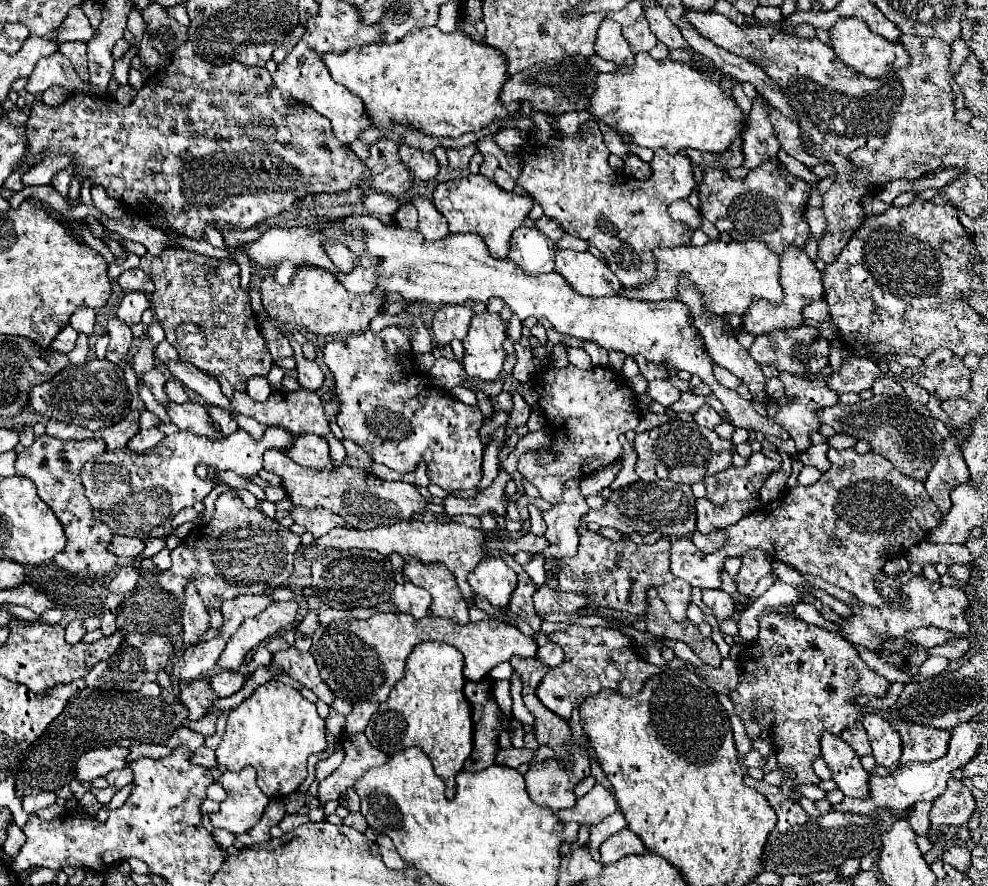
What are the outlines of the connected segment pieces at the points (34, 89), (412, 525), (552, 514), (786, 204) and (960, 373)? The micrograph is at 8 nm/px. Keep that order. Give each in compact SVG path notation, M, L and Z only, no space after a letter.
M56 51L54 55L48 55L48 57L42 57L36 65L36 69L32 71L30 79L28 79L28 85L26 85L26 91L30 91L32 95L40 93L40 91L46 91L50 85L60 85L60 87L66 87L68 91L76 93L76 91L82 91L82 93L92 93L90 87L86 87L82 83L82 79L76 75L70 59L66 59L60 51Z
M404 521L404 523L396 523L396 525L388 525L388 527L376 527L370 531L356 531L356 529L348 529L348 527L334 527L330 533L322 535L322 539L314 539L312 545L302 549L302 557L306 561L314 561L318 559L322 553L330 551L330 549L374 549L382 555L392 555L398 553L402 557L406 555L414 555L416 559L422 559L422 563L430 563L430 561L440 561L446 567L450 567L450 571L454 571L458 587L462 591L464 597L472 597L472 589L466 581L466 575L482 561L486 559L486 551L482 551L482 543L486 543L488 535L482 529L476 527L464 527L460 523L420 523L420 521Z
M570 481L564 491L560 505L554 505L550 511L544 511L546 521L546 539L550 547L542 553L544 561L554 561L560 557L574 557L578 549L578 527L580 517L588 511L588 503L578 491L578 481Z
M778 157L764 161L760 167L748 171L744 179L732 179L726 171L704 169L704 179L696 185L702 215L716 225L718 231L726 231L734 241L764 241L774 253L782 253L786 247L804 249L810 237L806 223L806 205L810 199L810 185L794 177Z
M936 349L918 371L918 385L942 401L964 397L970 389L972 371L948 349Z

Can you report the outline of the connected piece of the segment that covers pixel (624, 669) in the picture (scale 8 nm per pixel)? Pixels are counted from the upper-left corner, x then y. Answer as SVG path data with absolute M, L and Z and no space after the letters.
M570 625L566 631L552 633L550 639L562 647L564 661L558 667L548 669L536 693L540 703L562 719L570 719L572 709L576 709L586 697L596 695L602 687L614 689L626 697L636 695L650 675L658 675L662 671L658 665L650 665L638 657L634 643L618 629Z

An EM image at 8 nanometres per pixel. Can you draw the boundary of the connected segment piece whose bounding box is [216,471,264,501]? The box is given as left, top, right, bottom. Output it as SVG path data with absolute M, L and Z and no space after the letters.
M219 472L216 476L219 480L219 483L222 485L230 485L230 487L244 487L244 489L248 489L250 493L254 493L258 501L262 501L262 499L264 499L264 491L262 491L262 487L254 485L254 483L248 479L237 476L234 472Z

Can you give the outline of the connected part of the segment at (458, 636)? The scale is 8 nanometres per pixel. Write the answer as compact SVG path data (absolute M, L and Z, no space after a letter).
M374 613L370 619L342 619L332 621L326 627L318 627L312 639L310 653L314 655L322 681L334 691L338 699L346 699L352 705L362 701L382 703L392 691L394 683L404 675L404 661L412 647L424 639L444 641L458 651L462 651L466 665L464 677L470 681L480 681L486 673L502 661L508 661L512 655L534 657L536 641L520 633L514 625L490 619L476 623L450 623L450 619L442 619L436 615L426 615L422 619L414 619L406 613Z

